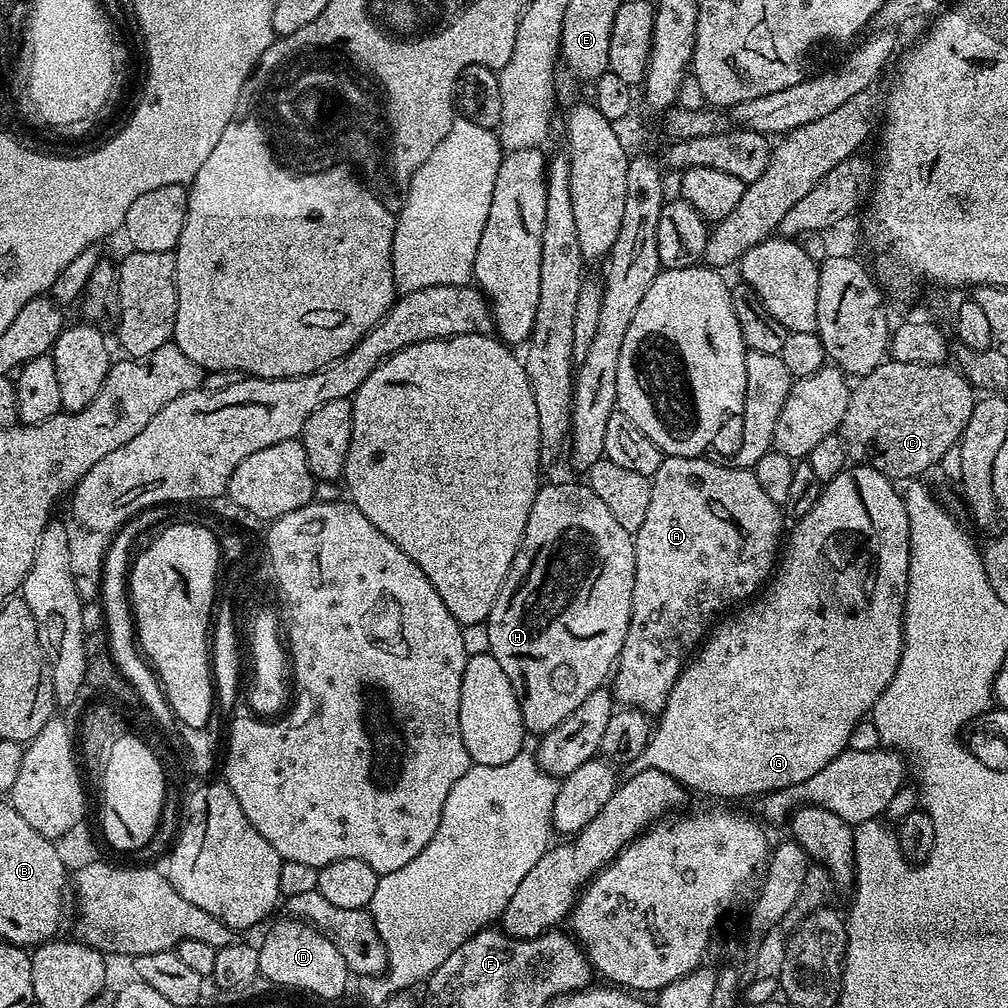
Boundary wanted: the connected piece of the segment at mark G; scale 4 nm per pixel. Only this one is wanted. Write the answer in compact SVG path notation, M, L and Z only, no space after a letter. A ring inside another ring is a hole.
M863 462L845 467L844 471L821 487L818 502L814 502L810 514L791 525L792 533L790 528L782 555L763 591L743 606L737 607L731 614L725 615L707 633L695 655L685 663L679 678L670 690L667 702L664 703L663 712L659 713L658 723L653 727L652 735L648 737L648 745L640 755L639 763L643 767L662 770L662 774L671 774L685 789L692 791L693 788L704 796L717 796L720 799L717 801L720 802L736 802L732 800L740 800L743 796L759 798L765 792L782 790L786 786L806 782L806 778L818 774L818 770L822 770L826 762L834 762L834 758L838 758L838 754L848 748L848 739L855 724L871 713L874 702L878 702L882 690L890 686L894 670L898 670L904 645L904 603L908 585L908 519L904 497L898 488L896 492L896 488L897 485L889 480L886 474Z

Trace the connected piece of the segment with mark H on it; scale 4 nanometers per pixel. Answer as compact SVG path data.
M545 483L536 492L534 506L530 506L530 518L526 522L524 536L520 540L520 548L516 551L514 562L502 582L502 590L498 590L498 598L490 610L486 621L489 630L489 652L498 658L498 666L510 678L510 686L520 703L522 722L529 733L543 734L554 730L562 718L570 718L594 690L598 690L609 679L610 673L616 667L616 660L620 656L622 646L626 642L626 630L630 626L632 613L632 599L634 598L634 536L633 533L622 530L622 526L606 510L602 498L594 494L594 490L587 483L580 484L548 484Z

